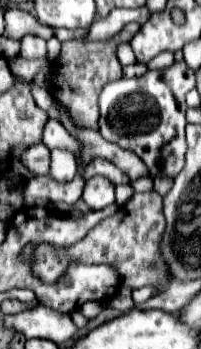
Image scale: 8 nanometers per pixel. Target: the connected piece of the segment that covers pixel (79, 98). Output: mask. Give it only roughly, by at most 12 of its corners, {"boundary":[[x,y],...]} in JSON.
{"boundary":[[70,39],[52,63],[50,93],[78,127],[98,129],[98,95],[122,77],[118,45]]}

